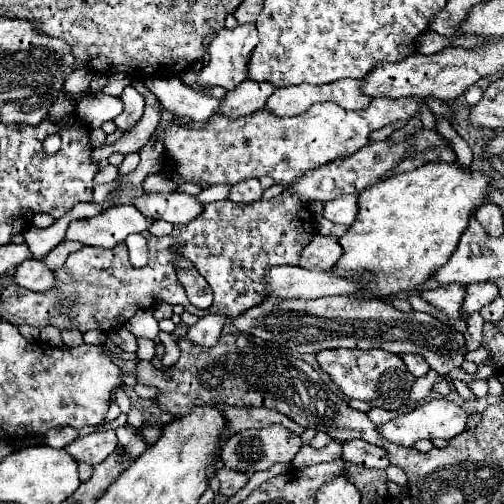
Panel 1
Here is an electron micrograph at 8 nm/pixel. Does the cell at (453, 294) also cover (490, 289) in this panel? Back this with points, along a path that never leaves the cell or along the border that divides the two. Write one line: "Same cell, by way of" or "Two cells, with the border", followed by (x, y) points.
Two cells, with the border (466, 287), (462, 303), (462, 309), (463, 312), (466, 315), (468, 315)

